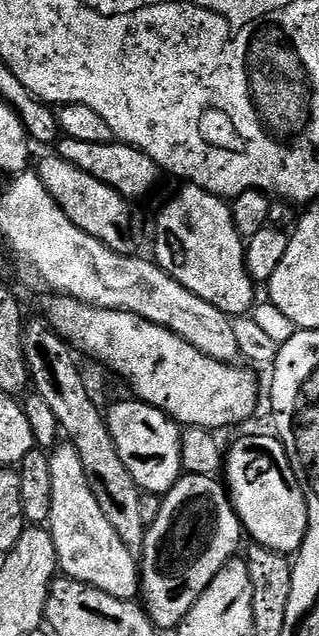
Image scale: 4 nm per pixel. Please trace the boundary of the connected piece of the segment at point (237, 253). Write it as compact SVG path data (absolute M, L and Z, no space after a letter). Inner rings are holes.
M190 183L164 207L155 221L153 260L181 287L228 315L247 315L256 304L256 282L247 274L245 241L233 223L226 200Z

